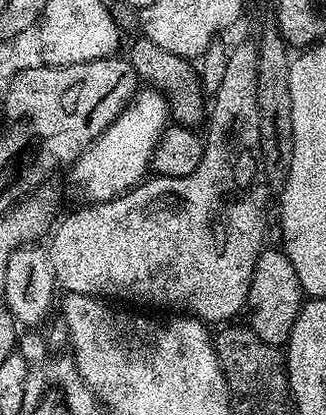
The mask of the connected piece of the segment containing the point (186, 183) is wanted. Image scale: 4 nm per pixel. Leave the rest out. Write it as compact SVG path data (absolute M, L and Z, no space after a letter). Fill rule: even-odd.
M249 41L249 43L239 43L235 48L232 46L229 52L225 77L222 78L221 87L213 97L215 108L212 111L210 108L209 118L205 123L207 135L205 131L206 143L201 157L201 165L197 165L197 169L193 169L191 175L185 177L159 175L154 177L155 179L148 178L117 199L110 199L104 203L91 203L86 205L87 207L81 208L80 211L73 212L72 215L65 216L66 214L64 214L56 222L53 234L50 236L50 239L52 239L49 250L53 261L53 269L56 270L55 282L64 292L73 295L106 297L111 301L132 299L135 303L152 303L155 307L168 307L171 310L168 312L171 313L186 313L188 316L203 320L204 324L207 325L212 325L211 323L219 325L224 321L234 320L231 318L239 310L244 310L247 307L247 294L251 288L253 269L257 265L257 257L265 250L263 238L267 235L267 201L269 202L269 194L259 155L258 49L254 42Z

